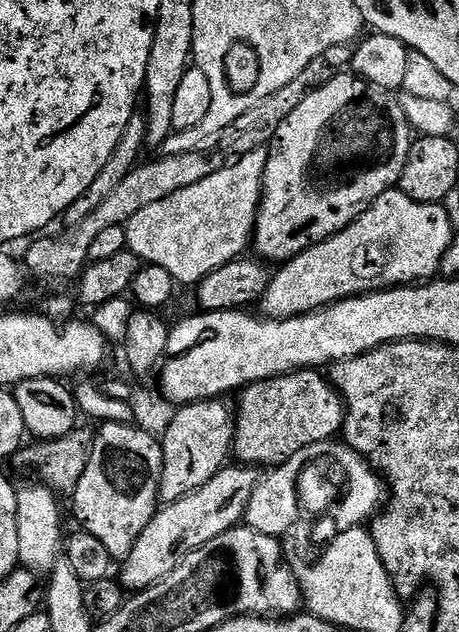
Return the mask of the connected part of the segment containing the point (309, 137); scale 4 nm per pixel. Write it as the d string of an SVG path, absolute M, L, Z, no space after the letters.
M355 72L333 74L325 86L311 90L306 100L282 120L267 147L264 187L260 190L260 207L256 210L256 229L252 231L251 245L254 250L256 246L255 253L269 263L283 264L346 229L375 198L399 183L413 141L414 131L393 91L378 88L378 84L367 82Z

